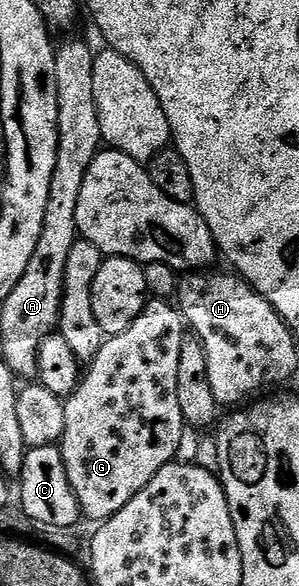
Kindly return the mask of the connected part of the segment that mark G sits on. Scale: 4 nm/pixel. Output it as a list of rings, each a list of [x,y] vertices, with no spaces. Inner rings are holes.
[[[151,299],[126,331],[103,341],[81,375],[80,383],[63,401],[65,432],[59,450],[66,462],[66,474],[80,503],[80,511],[87,519],[89,516],[95,522],[103,522],[118,514],[118,510],[122,510],[122,506],[126,506],[126,502],[130,502],[162,466],[177,459],[176,451],[186,425],[178,404],[178,358],[182,355],[185,335],[186,323],[180,310],[165,299]]]

